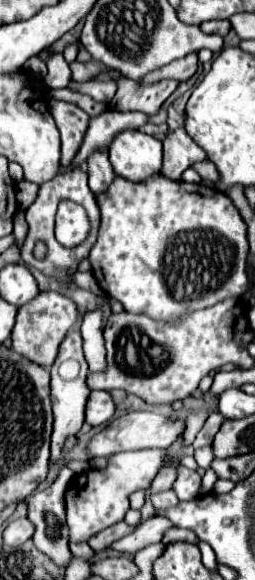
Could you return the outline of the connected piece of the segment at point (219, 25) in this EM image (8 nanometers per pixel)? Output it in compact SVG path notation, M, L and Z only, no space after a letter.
M206 21L200 25L200 29L204 33L216 33L216 35L226 35L230 31L230 23L228 21Z

